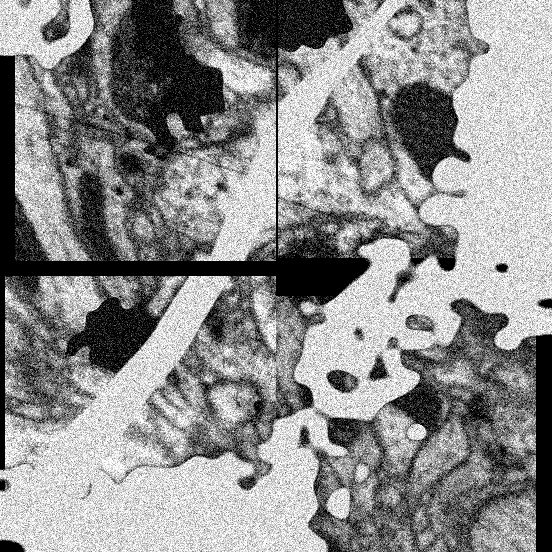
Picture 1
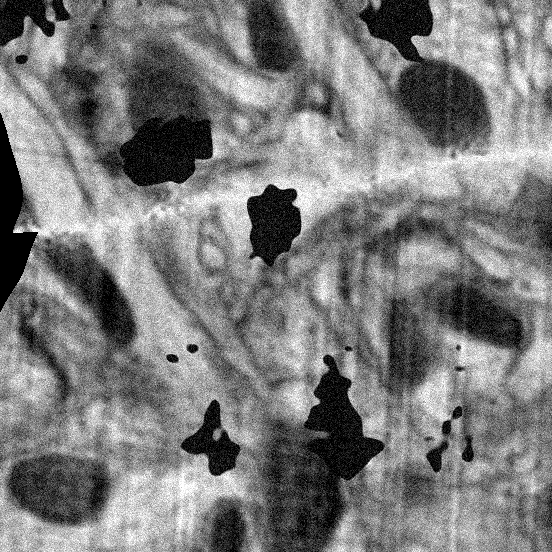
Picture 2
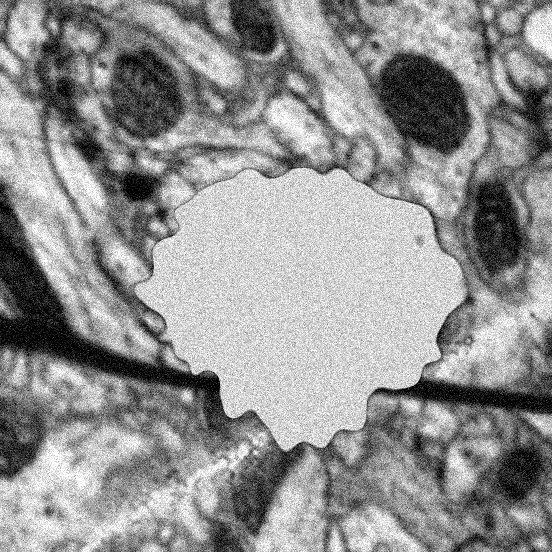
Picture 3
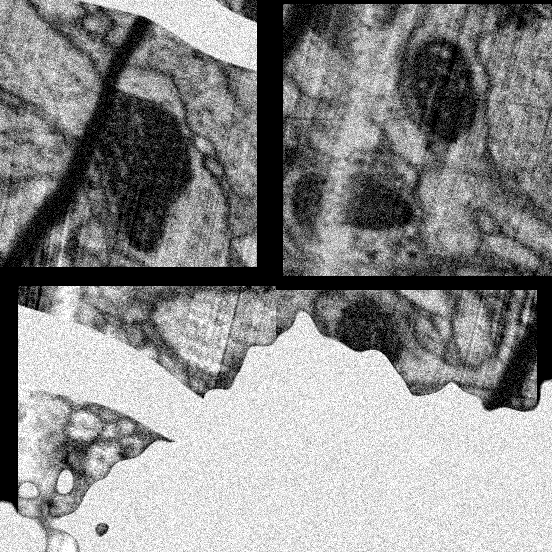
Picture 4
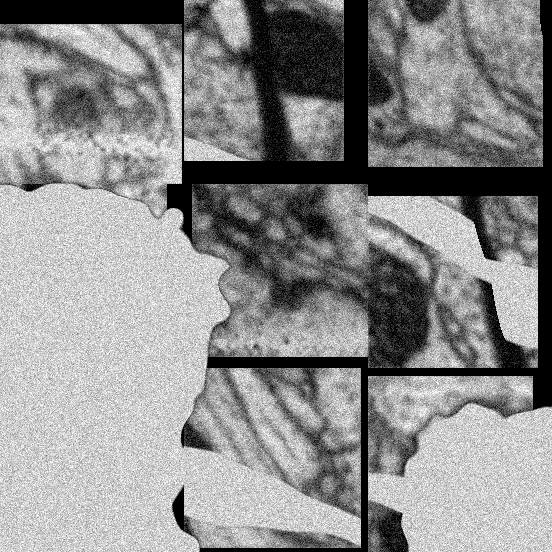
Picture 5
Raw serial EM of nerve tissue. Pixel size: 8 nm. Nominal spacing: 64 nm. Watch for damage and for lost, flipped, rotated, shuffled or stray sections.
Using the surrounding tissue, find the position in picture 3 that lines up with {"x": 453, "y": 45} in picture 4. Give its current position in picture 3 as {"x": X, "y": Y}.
{"x": 504, "y": 181}

